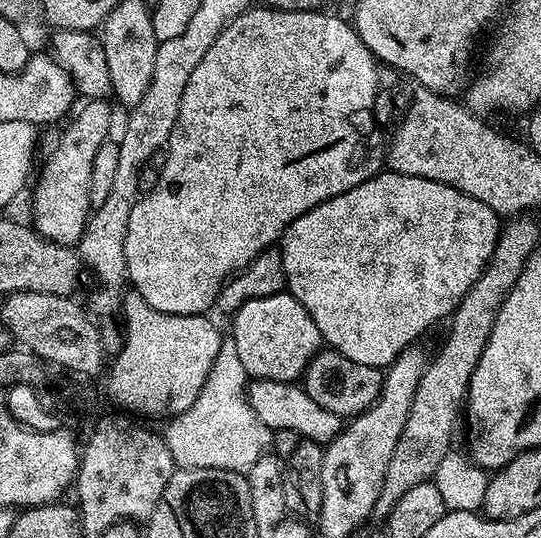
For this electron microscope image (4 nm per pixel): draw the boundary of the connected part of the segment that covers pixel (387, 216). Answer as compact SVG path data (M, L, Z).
M380 172L365 179L361 184L349 188L349 192L341 192L341 196L333 196L329 200L317 204L317 208L297 216L297 220L293 220L293 224L289 224L289 228L283 233L281 239L285 280L287 281L286 293L293 295L303 305L305 312L309 312L313 324L317 324L320 339L330 349L341 352L341 356L349 356L349 360L357 360L357 364L386 368L395 361L395 357L402 350L418 343L419 337L430 326L437 325L442 318L443 321L450 319L461 304L465 292L469 292L469 288L473 288L477 276L481 276L481 272L493 256L500 229L500 215L492 212L485 204L481 204L481 200L473 200L469 196L465 196L465 192L457 192L457 188L453 188L449 184L443 184L437 180L425 180L421 176Z

